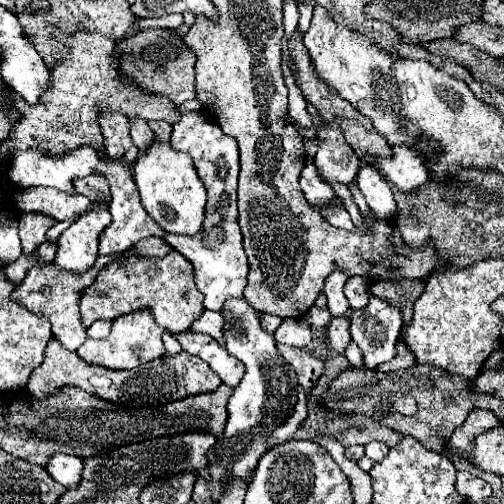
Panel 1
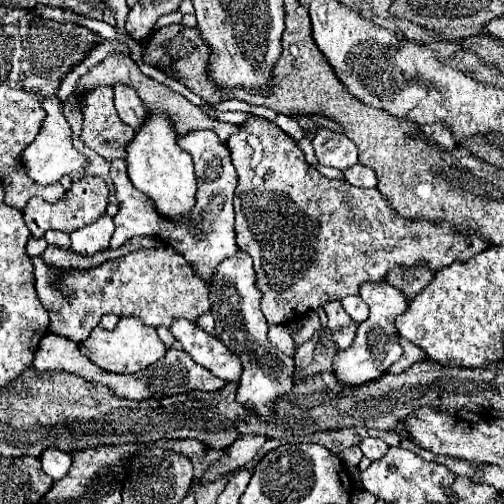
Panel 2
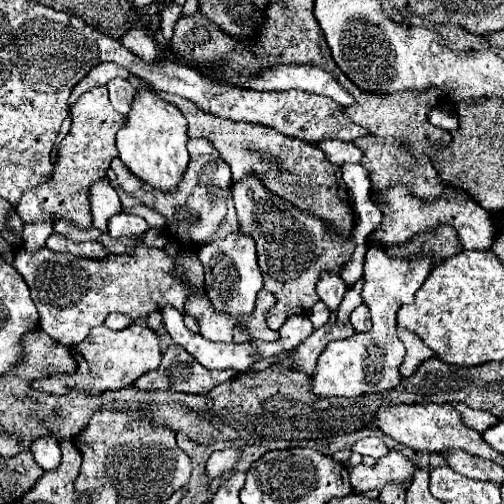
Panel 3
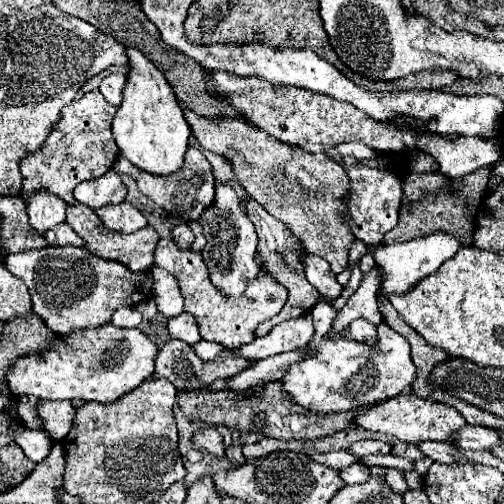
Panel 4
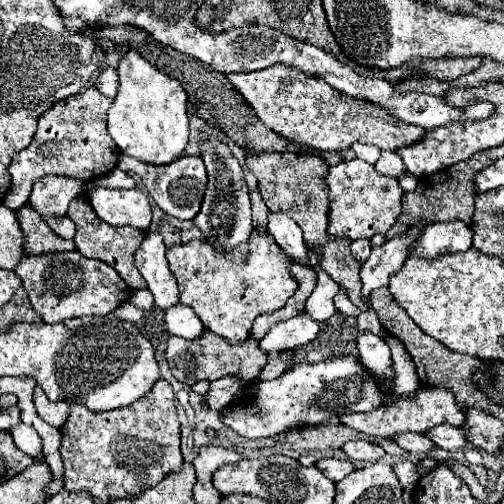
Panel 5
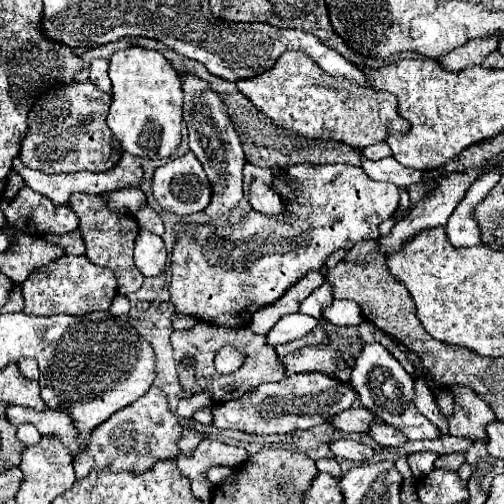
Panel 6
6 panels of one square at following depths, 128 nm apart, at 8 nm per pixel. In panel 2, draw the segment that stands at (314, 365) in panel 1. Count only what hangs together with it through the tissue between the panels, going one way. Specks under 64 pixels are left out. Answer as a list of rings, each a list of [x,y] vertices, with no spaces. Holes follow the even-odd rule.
[[[270,326],[270,330],[268,330],[268,342],[272,346],[276,346],[278,350],[282,350],[286,356],[294,354],[294,340],[292,340],[290,332],[284,326]]]

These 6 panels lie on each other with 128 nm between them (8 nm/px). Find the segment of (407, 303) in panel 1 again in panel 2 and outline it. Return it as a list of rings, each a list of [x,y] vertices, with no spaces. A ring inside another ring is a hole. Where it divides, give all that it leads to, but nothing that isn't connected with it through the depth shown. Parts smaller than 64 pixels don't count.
[[[420,264],[416,268],[392,268],[392,272],[388,272],[386,276],[388,284],[404,290],[408,300],[412,300],[432,278],[434,272],[426,264]]]

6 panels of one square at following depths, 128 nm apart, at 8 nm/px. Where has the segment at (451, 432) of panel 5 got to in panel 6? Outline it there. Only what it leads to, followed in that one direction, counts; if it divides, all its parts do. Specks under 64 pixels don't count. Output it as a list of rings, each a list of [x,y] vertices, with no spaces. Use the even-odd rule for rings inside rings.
[[[380,344],[364,346],[352,368],[350,384],[356,390],[364,408],[372,410],[372,414],[382,422],[400,430],[408,440],[434,440],[440,436],[438,428],[430,420],[426,420],[414,406],[414,378]]]

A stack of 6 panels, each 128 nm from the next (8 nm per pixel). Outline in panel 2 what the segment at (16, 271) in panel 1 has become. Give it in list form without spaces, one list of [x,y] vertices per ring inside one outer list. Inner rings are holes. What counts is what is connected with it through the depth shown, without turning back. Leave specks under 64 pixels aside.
[[[30,236],[30,240],[28,240],[28,246],[26,246],[26,252],[28,252],[28,256],[32,258],[32,256],[40,256],[44,250],[46,250],[46,240],[44,238],[36,238],[36,240],[32,240],[32,236]]]

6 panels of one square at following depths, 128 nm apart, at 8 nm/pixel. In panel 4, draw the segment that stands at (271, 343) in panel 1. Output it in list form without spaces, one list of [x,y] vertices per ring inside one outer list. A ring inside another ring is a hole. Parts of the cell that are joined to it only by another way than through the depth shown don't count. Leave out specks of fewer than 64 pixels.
[[[216,178],[216,200],[212,208],[204,210],[204,216],[196,220],[202,226],[206,236],[206,246],[202,250],[204,262],[210,270],[210,280],[218,286],[224,294],[240,296],[246,290],[246,284],[258,276],[260,266],[256,262],[256,242],[258,236],[254,232],[254,224],[248,220],[246,212],[242,210],[242,200],[230,186],[230,180]]]

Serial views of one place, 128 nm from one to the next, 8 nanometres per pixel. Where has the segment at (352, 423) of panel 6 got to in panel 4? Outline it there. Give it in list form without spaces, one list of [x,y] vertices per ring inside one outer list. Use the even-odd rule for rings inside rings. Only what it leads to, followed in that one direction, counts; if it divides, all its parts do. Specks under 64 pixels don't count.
[[[410,392],[396,396],[396,400],[386,400],[384,404],[374,404],[358,412],[358,416],[354,416],[354,424],[370,432],[384,432],[396,436],[398,440],[408,444],[418,444],[424,440],[452,440],[452,434],[464,426],[464,418],[456,412],[456,408],[448,404],[430,398],[420,398],[414,392]]]

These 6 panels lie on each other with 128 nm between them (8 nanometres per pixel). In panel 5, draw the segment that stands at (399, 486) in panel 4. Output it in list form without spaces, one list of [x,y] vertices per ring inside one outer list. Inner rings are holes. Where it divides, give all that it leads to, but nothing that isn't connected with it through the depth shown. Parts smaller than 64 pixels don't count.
[[[408,460],[394,464],[394,472],[396,472],[396,476],[398,476],[398,480],[400,480],[404,490],[412,490],[416,486],[418,478],[420,478],[420,474],[416,470],[416,464],[412,464]]]

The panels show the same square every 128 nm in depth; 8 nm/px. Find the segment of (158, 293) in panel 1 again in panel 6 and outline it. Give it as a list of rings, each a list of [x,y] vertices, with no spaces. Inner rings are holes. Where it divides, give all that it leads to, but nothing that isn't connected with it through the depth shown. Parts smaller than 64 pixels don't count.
[[[64,256],[50,262],[44,268],[38,268],[22,282],[24,312],[32,316],[52,316],[52,314],[70,314],[82,316],[96,310],[108,310],[112,298],[116,296],[116,278],[108,268],[92,264],[86,256]]]

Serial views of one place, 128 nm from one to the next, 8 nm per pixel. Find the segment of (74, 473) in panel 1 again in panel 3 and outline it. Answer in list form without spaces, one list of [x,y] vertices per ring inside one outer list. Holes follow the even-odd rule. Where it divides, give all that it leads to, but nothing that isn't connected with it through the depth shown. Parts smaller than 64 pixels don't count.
[[[48,436],[36,438],[30,452],[42,470],[54,470],[60,464],[60,448],[56,438],[48,438]]]

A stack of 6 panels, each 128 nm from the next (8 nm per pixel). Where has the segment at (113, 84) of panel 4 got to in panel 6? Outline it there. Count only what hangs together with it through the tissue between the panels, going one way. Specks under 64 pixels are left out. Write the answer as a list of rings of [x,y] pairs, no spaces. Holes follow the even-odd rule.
[[[98,58],[90,62],[90,82],[96,84],[98,88],[102,88],[104,92],[110,92],[110,78],[108,78],[108,60],[106,58]]]

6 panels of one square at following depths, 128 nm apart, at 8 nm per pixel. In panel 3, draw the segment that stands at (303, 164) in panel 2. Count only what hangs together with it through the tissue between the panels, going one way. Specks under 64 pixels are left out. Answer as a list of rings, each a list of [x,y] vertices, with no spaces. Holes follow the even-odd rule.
[[[248,174],[234,182],[232,196],[240,218],[240,232],[250,234],[256,240],[258,266],[264,276],[264,288],[278,298],[276,306],[268,312],[266,318],[268,328],[278,330],[288,316],[310,312],[310,308],[320,300],[316,294],[316,282],[320,274],[324,270],[340,274],[342,266],[354,252],[354,242],[352,238],[338,242],[338,238],[328,232],[328,224],[316,216],[300,212],[280,196],[268,192],[256,176]],[[392,186],[382,196],[384,196],[382,208],[380,208],[382,210],[382,224],[374,230],[374,240],[372,240],[372,244],[378,248],[402,244],[402,242],[410,240],[414,234],[426,232],[430,228],[436,228],[438,224],[444,224],[444,222],[448,222],[456,228],[462,248],[466,248],[466,250],[488,250],[492,246],[492,238],[496,234],[496,228],[494,228],[494,224],[490,224],[492,222],[490,214],[484,208],[480,208],[480,204],[470,200],[466,194],[458,194],[458,198],[444,194],[444,196],[436,198],[434,202],[422,202],[406,186]]]

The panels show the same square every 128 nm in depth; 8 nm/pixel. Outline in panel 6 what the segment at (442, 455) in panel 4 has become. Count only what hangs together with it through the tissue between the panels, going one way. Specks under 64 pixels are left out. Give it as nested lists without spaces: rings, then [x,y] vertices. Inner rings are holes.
[[[380,420],[372,422],[372,428],[368,430],[368,436],[380,446],[400,446],[400,444],[408,442],[408,438],[404,434],[400,434],[396,428],[392,428],[392,426],[388,426]]]

